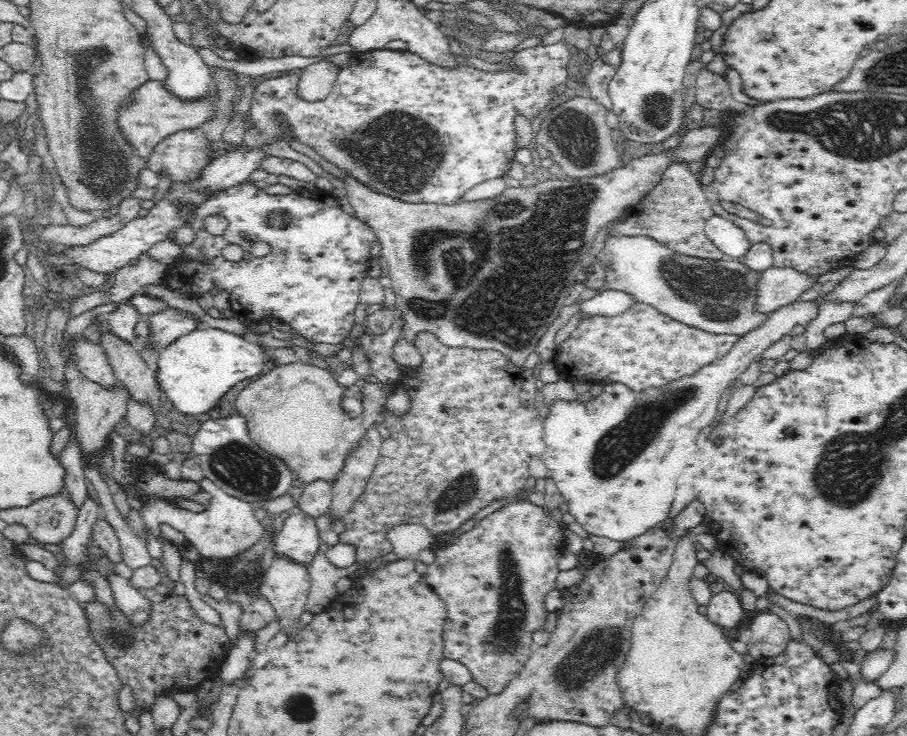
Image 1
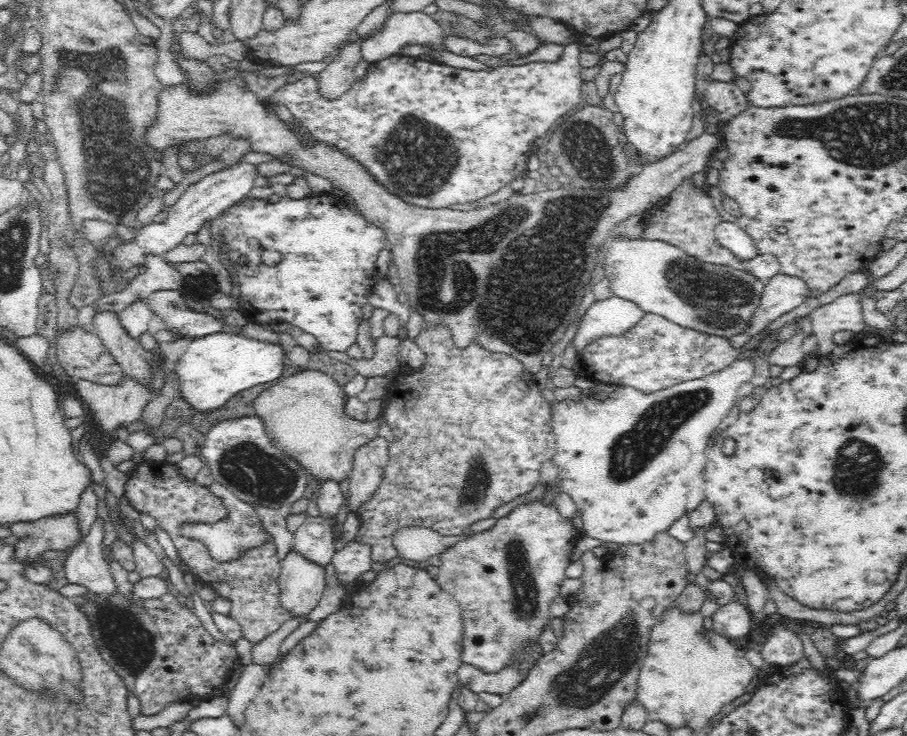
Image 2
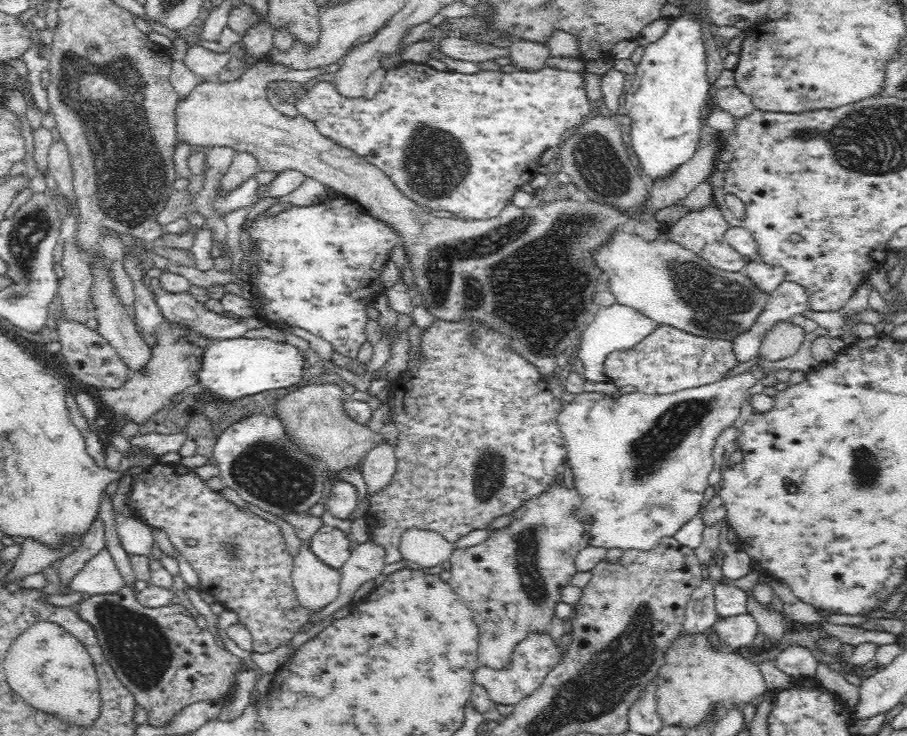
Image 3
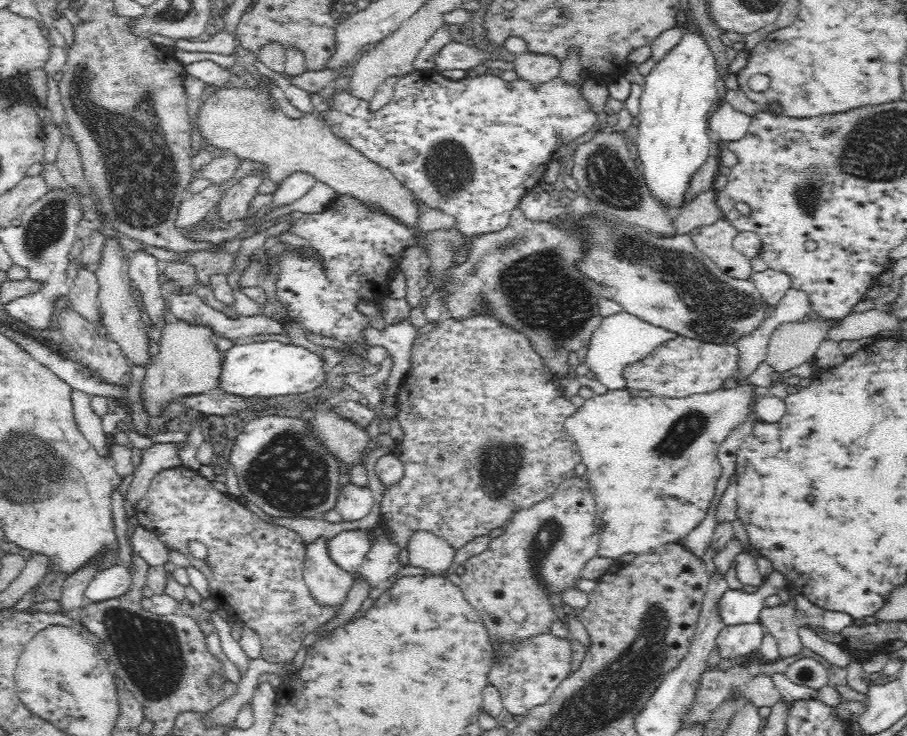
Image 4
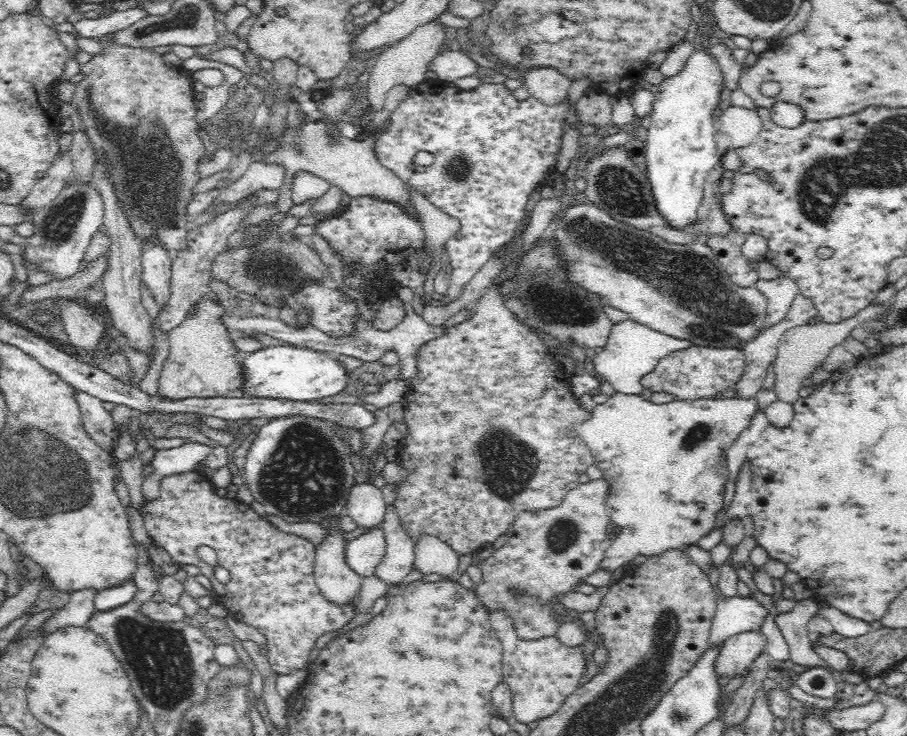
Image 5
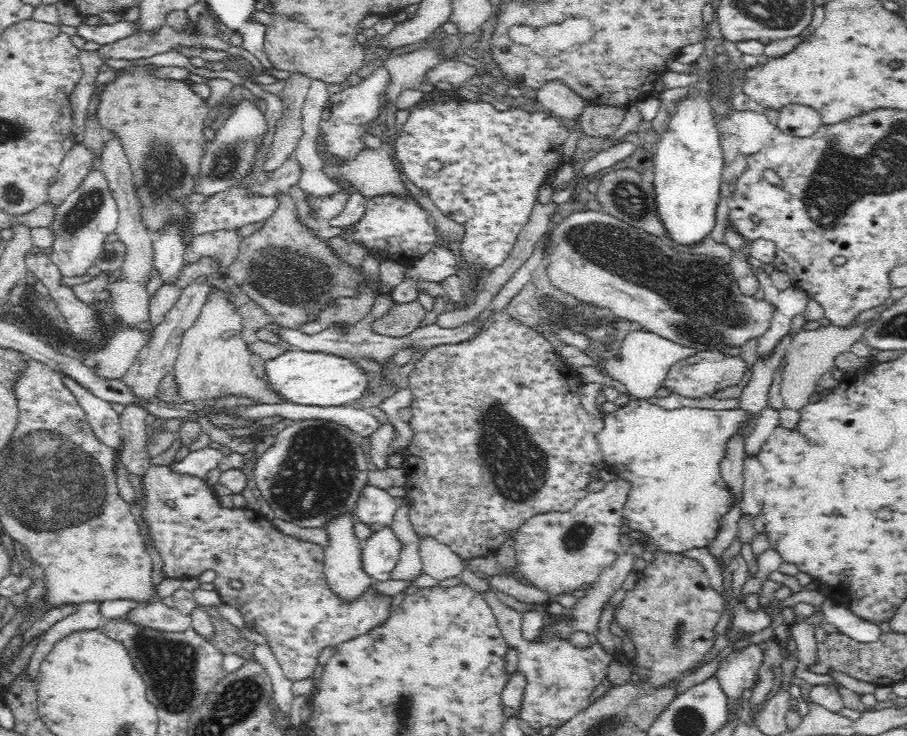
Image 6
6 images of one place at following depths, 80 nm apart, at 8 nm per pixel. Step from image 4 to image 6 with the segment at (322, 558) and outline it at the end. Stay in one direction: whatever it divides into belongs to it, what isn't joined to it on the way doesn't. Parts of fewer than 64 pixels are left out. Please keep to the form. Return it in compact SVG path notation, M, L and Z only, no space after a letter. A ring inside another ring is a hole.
M352 514L343 515L342 517L334 518L324 526L328 536L328 544L323 546L322 573L324 573L324 583L338 600L343 600L344 602L356 600L364 591L370 589L370 585L375 582L360 568L359 546L361 542L352 533L351 524L354 519L355 517Z

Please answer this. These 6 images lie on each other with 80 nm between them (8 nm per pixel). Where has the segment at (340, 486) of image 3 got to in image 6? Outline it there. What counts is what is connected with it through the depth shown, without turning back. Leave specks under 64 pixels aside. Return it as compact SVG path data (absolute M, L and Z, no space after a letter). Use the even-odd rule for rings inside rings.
M368 484L361 488L359 494L352 515L372 531L388 527L394 520L396 508L402 504L384 489Z

